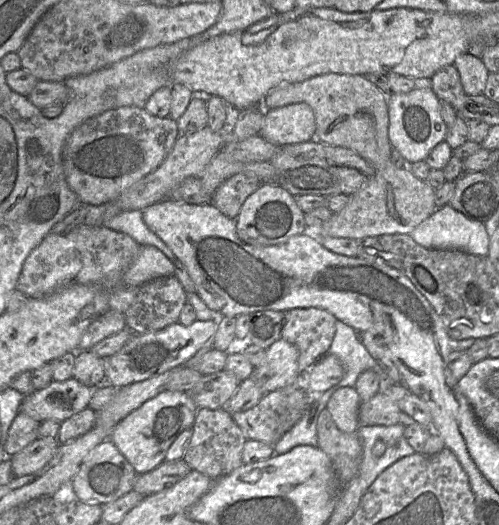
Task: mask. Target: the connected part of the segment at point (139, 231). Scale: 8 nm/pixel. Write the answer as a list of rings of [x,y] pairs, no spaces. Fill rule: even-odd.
[[[141,210],[123,211],[104,221],[104,227],[123,232],[131,236],[141,246],[152,245],[162,251],[172,262],[177,257],[169,247],[152,232],[143,220]]]

